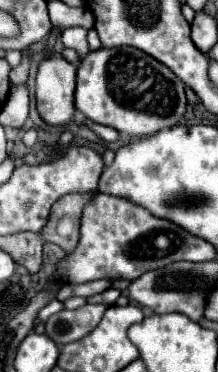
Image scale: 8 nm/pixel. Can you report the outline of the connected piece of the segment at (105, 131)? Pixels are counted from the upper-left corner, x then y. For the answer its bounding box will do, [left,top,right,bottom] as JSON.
[82,118,120,143]

